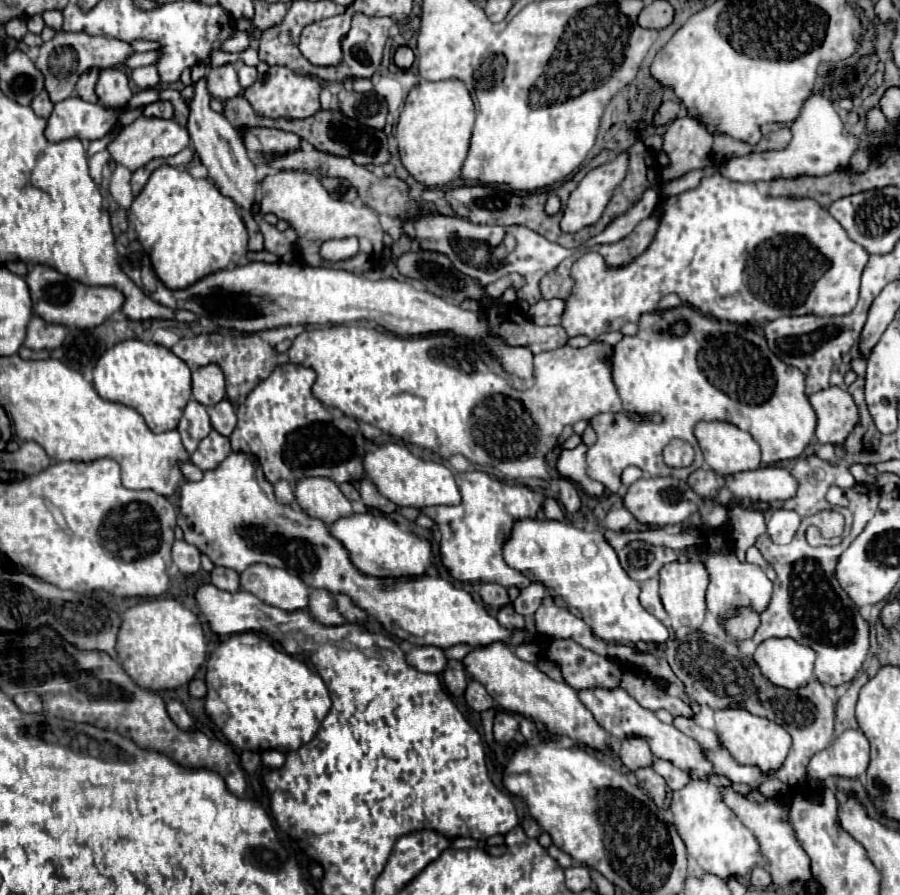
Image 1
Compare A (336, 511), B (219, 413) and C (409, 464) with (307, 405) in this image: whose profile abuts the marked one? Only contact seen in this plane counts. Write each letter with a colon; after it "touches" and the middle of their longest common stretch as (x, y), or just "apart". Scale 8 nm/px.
A: touches (317, 476)
B: touches (235, 423)
C: touches (362, 461)

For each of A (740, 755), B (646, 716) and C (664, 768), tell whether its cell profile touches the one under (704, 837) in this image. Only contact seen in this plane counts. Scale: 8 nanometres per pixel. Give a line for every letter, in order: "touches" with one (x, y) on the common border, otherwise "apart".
A: apart
B: touches (700, 780)
C: touches (682, 787)

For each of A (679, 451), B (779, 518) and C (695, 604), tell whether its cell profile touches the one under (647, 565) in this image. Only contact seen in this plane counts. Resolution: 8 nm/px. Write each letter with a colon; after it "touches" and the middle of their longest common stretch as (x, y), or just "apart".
A: apart
B: apart
C: touches (663, 565)

